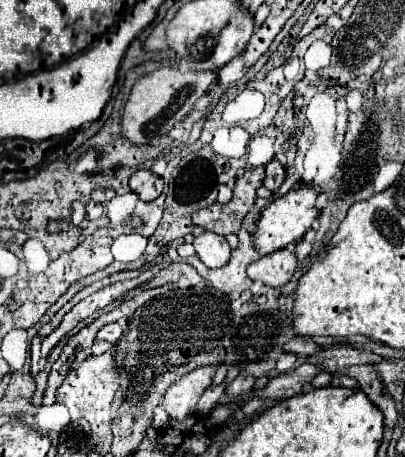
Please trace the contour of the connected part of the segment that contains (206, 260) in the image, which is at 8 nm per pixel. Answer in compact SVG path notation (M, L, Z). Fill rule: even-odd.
M203 232L193 240L199 260L209 268L223 268L229 262L231 248L227 240L215 232Z

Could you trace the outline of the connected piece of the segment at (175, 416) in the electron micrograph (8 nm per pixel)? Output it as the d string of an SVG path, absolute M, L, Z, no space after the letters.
M203 366L189 374L185 374L177 384L173 384L163 400L163 408L167 410L169 418L175 422L183 422L189 414L195 412L195 406L201 398L201 394L211 386L215 368Z

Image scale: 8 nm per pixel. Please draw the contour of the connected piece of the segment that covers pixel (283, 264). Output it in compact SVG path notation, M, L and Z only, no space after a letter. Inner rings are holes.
M287 248L261 256L247 268L247 276L251 280L261 280L265 286L283 286L291 280L297 266L297 258Z

